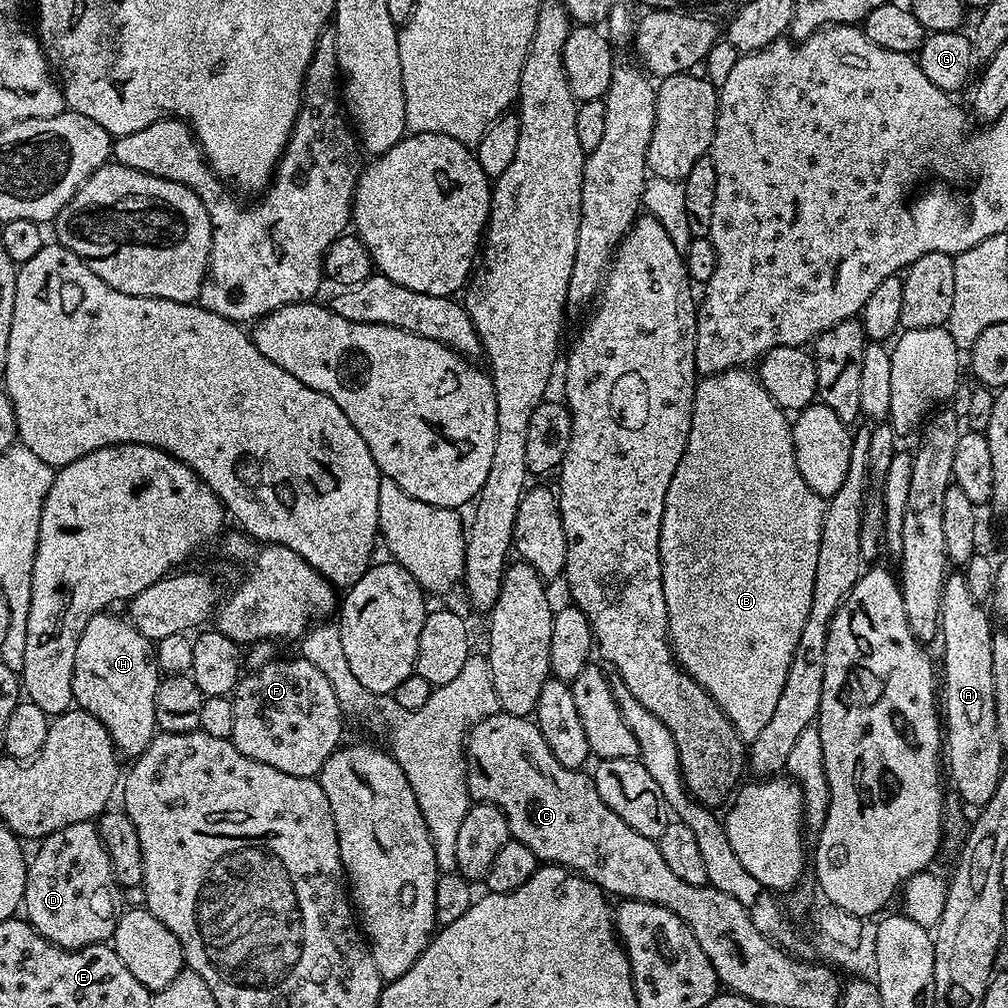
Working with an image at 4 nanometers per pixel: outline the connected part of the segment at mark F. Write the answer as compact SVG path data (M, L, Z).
M273 659L249 671L236 685L230 699L234 706L234 730L230 737L232 745L246 754L246 758L254 758L254 762L266 762L266 766L274 766L274 770L282 770L282 774L316 778L333 752L341 747L340 735L344 732L346 717L340 711L338 698L334 698L330 682L326 682L322 670L318 670L311 659Z

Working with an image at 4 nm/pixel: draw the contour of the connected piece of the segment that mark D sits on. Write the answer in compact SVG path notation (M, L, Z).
M84 821L75 823L71 826L63 827L62 830L55 831L54 834L44 837L39 843L39 848L29 861L26 878L26 890L24 891L24 902L22 905L25 919L38 934L42 934L42 938L46 938L51 944L57 944L59 948L85 948L91 944L103 944L111 941L120 915L124 911L123 893L113 874L112 860L109 858L107 850L103 842L101 842L99 827L93 821Z

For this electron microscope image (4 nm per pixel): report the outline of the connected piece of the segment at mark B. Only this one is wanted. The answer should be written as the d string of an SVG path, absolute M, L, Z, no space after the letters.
M729 370L715 373L711 378L704 378L696 385L696 402L694 405L694 419L690 426L688 445L682 454L682 462L678 462L678 470L674 470L674 478L670 490L666 490L666 506L662 514L662 526L660 527L660 561L662 562L662 590L666 594L666 610L668 611L668 639L672 646L672 655L675 656L677 664L684 669L688 675L693 676L697 682L714 698L714 702L724 711L726 718L736 728L740 739L750 742L759 734L764 726L770 722L770 716L774 714L774 708L778 706L778 698L782 695L782 686L786 686L786 674L790 670L790 658L794 658L794 646L798 646L798 638L802 634L802 626L806 626L806 614L808 613L808 602L814 594L814 574L816 573L816 548L822 542L822 522L824 521L824 509L826 500L823 495L806 486L806 478L798 470L798 462L792 457L794 442L792 441L792 425L784 424L785 413L777 409L774 398L770 398L767 390L760 386L759 375L748 373L748 370Z

